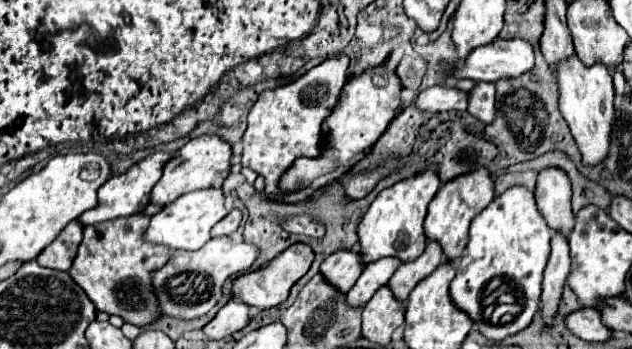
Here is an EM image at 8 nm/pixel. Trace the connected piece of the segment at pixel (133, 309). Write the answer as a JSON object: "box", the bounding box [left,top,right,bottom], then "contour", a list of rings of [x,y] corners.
{"box":[68,215,172,327],"contour":[[[130,215],[108,223],[86,225],[78,255],[68,271],[90,297],[96,311],[118,315],[136,327],[146,327],[162,317],[160,303],[152,287],[152,273],[164,267],[172,255],[168,245],[156,245],[144,239],[148,221],[148,215]]]}

